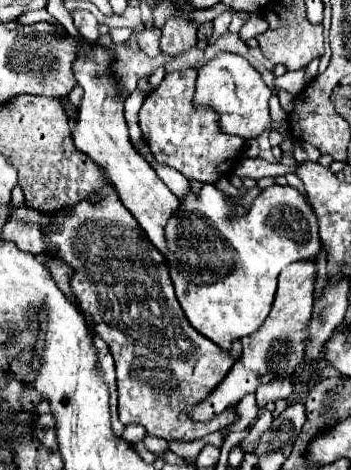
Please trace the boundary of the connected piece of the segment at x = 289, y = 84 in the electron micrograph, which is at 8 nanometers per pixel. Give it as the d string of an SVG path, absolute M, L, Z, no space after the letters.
M297 70L297 72L285 72L283 76L275 78L275 90L287 90L291 92L293 96L297 96L301 92L301 88L305 86L305 80L303 80L303 70Z

